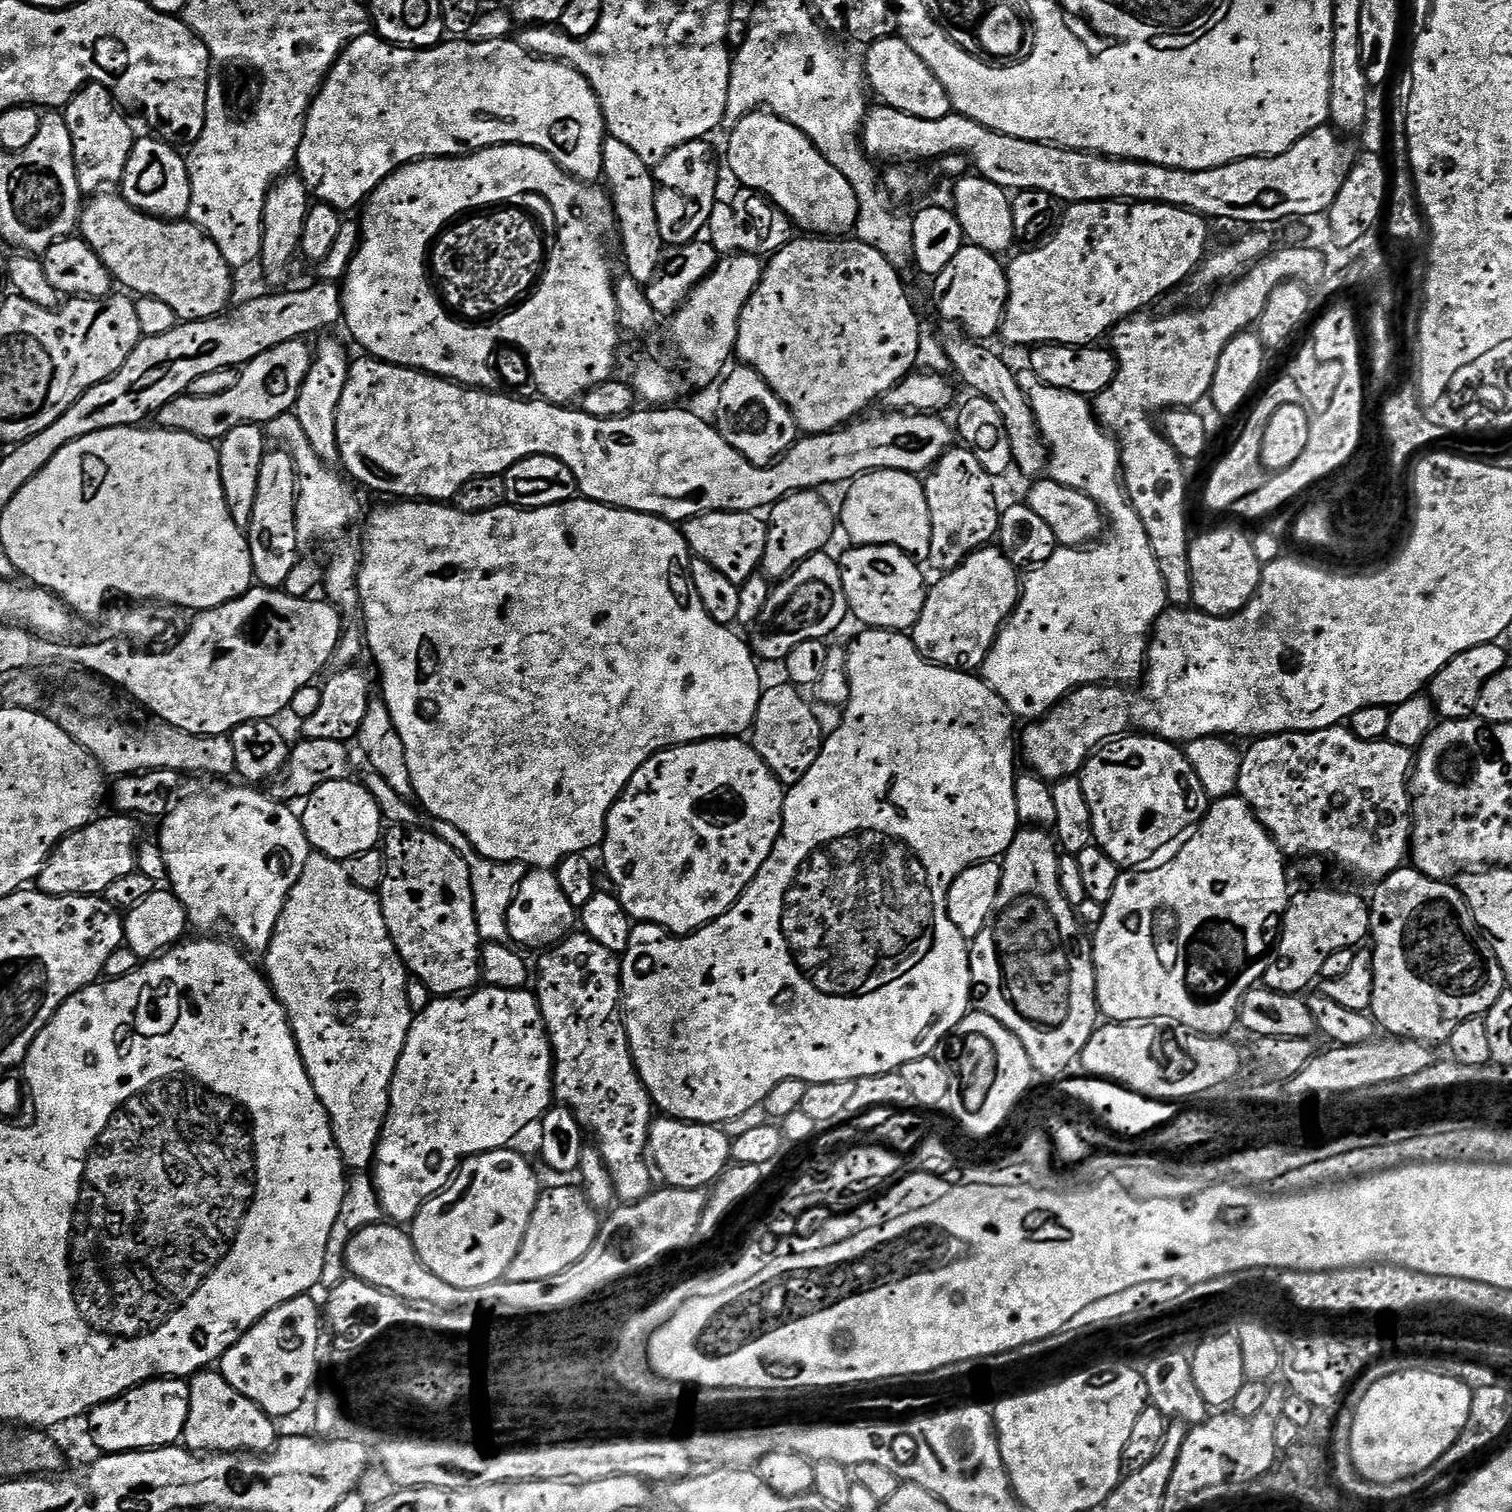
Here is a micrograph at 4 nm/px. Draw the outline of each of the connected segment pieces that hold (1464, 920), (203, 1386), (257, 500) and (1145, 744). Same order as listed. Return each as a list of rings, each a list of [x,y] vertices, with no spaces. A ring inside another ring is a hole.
[[[1405,866],[1399,868],[1394,874],[1387,876],[1385,880],[1379,881],[1375,888],[1376,893],[1370,896],[1370,911],[1372,913],[1370,940],[1371,943],[1376,943],[1374,946],[1371,945],[1370,948],[1372,953],[1372,973],[1374,974],[1374,998],[1372,999],[1370,1015],[1383,1031],[1384,1028],[1388,1031],[1385,1033],[1389,1037],[1419,1040],[1420,1043],[1429,1046],[1437,1046],[1436,1044],[1447,1045],[1449,1038],[1454,1034],[1454,1030],[1458,1030],[1458,1026],[1462,1026],[1462,1022],[1483,1017],[1501,1000],[1506,991],[1502,966],[1494,954],[1492,942],[1480,931],[1470,906],[1465,902],[1464,895],[1460,893],[1460,889],[1455,883],[1435,880],[1426,874],[1422,874],[1414,866]]]
[[[205,1370],[191,1377],[190,1414],[186,1418],[183,1447],[197,1454],[267,1454],[276,1447],[277,1421],[265,1414],[246,1394],[238,1394],[219,1371]]]
[[[287,450],[279,451],[265,451],[262,458],[262,470],[258,473],[258,494],[254,498],[254,514],[250,514],[246,529],[252,575],[261,588],[283,589],[286,578],[290,578],[290,570],[294,570],[301,559],[302,545],[298,538],[296,521],[296,466],[294,458]]]
[[[1125,734],[1119,738],[1113,738],[1107,741],[1107,743],[1097,748],[1096,751],[1093,752],[1091,756],[1089,756],[1087,762],[1085,762],[1083,766],[1082,771],[1079,773],[1078,779],[1080,785],[1082,786],[1082,790],[1086,794],[1086,802],[1090,802],[1090,814],[1092,815],[1092,838],[1095,847],[1101,848],[1102,850],[1106,850],[1106,854],[1110,854],[1110,858],[1114,858],[1114,862],[1120,865],[1121,869],[1124,870],[1139,869],[1141,866],[1147,865],[1149,862],[1152,862],[1152,861],[1147,862],[1147,860],[1154,859],[1155,856],[1158,855],[1159,852],[1163,850],[1163,848],[1170,847],[1172,843],[1174,843],[1173,845],[1175,845],[1177,842],[1183,841],[1185,837],[1187,837],[1189,833],[1191,833],[1193,829],[1195,829],[1197,825],[1199,825],[1201,821],[1203,821],[1204,815],[1207,814],[1208,809],[1210,807],[1210,797],[1208,796],[1206,790],[1203,789],[1202,782],[1199,781],[1198,774],[1195,773],[1194,766],[1191,765],[1191,762],[1189,762],[1189,760],[1185,756],[1185,753],[1181,751],[1181,749],[1177,747],[1177,745],[1173,744],[1171,740],[1161,740],[1160,737],[1155,734]]]

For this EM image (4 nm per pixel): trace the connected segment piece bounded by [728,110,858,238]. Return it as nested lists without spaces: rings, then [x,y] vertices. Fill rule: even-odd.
[[[761,110],[752,112],[745,120],[740,120],[732,129],[728,140],[728,168],[741,180],[745,189],[767,196],[777,208],[787,214],[797,229],[805,228],[805,233],[816,238],[844,238],[855,229],[858,218],[858,198],[846,182],[846,178],[820,153],[814,142],[798,126],[790,126],[773,112]]]

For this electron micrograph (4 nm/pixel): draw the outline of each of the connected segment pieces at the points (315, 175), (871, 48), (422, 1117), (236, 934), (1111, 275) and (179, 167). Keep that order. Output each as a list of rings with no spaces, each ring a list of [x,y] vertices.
[[[375,34],[360,36],[348,44],[344,52],[336,59],[336,65],[328,71],[320,93],[312,99],[312,109],[308,112],[304,124],[304,142],[298,153],[298,175],[308,188],[308,195],[313,201],[329,204],[341,214],[348,214],[351,208],[359,209],[364,201],[372,195],[385,178],[404,164],[412,164],[416,160],[434,160],[438,156],[468,156],[483,148],[493,148],[499,144],[521,144],[542,150],[558,162],[564,172],[576,180],[587,181],[588,156],[597,155],[596,124],[598,128],[598,109],[600,103],[590,86],[590,82],[578,70],[569,64],[561,64],[558,60],[542,60],[526,51],[515,39],[507,38],[492,41],[474,41],[467,38],[452,38],[447,42],[436,44],[433,48],[405,48],[389,44]]]
[[[899,35],[891,36],[867,45],[866,80],[871,91],[881,96],[883,103],[889,108],[910,114],[914,118],[937,120],[953,115],[954,109],[942,82],[934,78],[934,70],[910,50],[906,41]]]
[[[480,986],[467,994],[433,998],[426,1006],[426,1010],[415,1013],[412,1025],[408,1031],[408,1041],[402,1050],[402,1058],[398,1058],[398,1066],[394,1070],[390,1102],[388,1103],[388,1117],[380,1135],[380,1144],[376,1147],[374,1181],[377,1194],[380,1196],[383,1215],[397,1225],[407,1225],[416,1219],[421,1206],[427,1200],[441,1195],[449,1187],[450,1181],[455,1177],[460,1165],[469,1156],[480,1156],[484,1152],[493,1152],[499,1148],[507,1148],[513,1143],[511,1140],[523,1128],[530,1127],[532,1123],[533,1127],[554,1104],[552,1066],[552,1044],[548,1040],[548,1031],[544,1025],[542,1010],[536,1001],[535,991],[525,990],[524,988],[490,988]]]
[[[240,786],[244,788],[224,788],[221,792],[200,792],[197,796],[185,795],[180,803],[163,817],[158,843],[162,854],[166,858],[168,870],[167,883],[170,891],[182,902],[182,906],[188,911],[188,923],[193,929],[201,928],[204,934],[219,934],[224,938],[231,938],[241,949],[249,953],[263,954],[268,951],[270,938],[274,934],[274,926],[278,926],[278,918],[282,914],[282,906],[286,906],[286,898],[298,882],[298,874],[302,874],[302,866],[306,866],[306,858],[313,853],[313,848],[308,845],[308,839],[304,833],[304,821],[299,815],[291,812],[287,803],[272,799],[271,795],[255,792],[255,787]]]
[[[1103,200],[1102,202],[1082,202],[1081,204],[1067,205],[1060,217],[1060,229],[1054,234],[1054,238],[1049,244],[1021,251],[1021,256],[1013,255],[1011,257],[1011,259],[1013,258],[1012,265],[1009,263],[1006,268],[1008,305],[1004,308],[1004,322],[1000,326],[999,335],[1004,336],[1004,340],[1008,344],[1068,345],[1070,348],[1095,345],[1099,341],[1096,340],[1099,336],[1107,337],[1121,320],[1127,320],[1143,313],[1147,309],[1144,308],[1147,304],[1154,303],[1159,296],[1164,296],[1171,288],[1178,287],[1188,275],[1189,279],[1203,265],[1206,253],[1209,251],[1209,249],[1207,250],[1208,224],[1209,221],[1198,213],[1169,204],[1137,204],[1122,200]]]
[[[148,134],[145,140],[144,137],[137,139],[122,181],[122,195],[130,206],[160,220],[179,221],[187,217],[192,205],[188,162],[176,152],[179,151],[173,145],[155,135]]]

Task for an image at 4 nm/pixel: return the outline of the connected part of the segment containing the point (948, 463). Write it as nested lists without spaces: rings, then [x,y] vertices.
[[[963,446],[949,448],[936,467],[927,473],[923,481],[930,510],[930,554],[927,563],[933,564],[937,573],[953,572],[966,558],[970,558],[970,554],[974,554],[979,548],[989,547],[997,539],[1002,504],[996,501],[996,488],[992,484],[995,484],[994,477],[982,470],[982,462],[978,462],[972,451]]]

